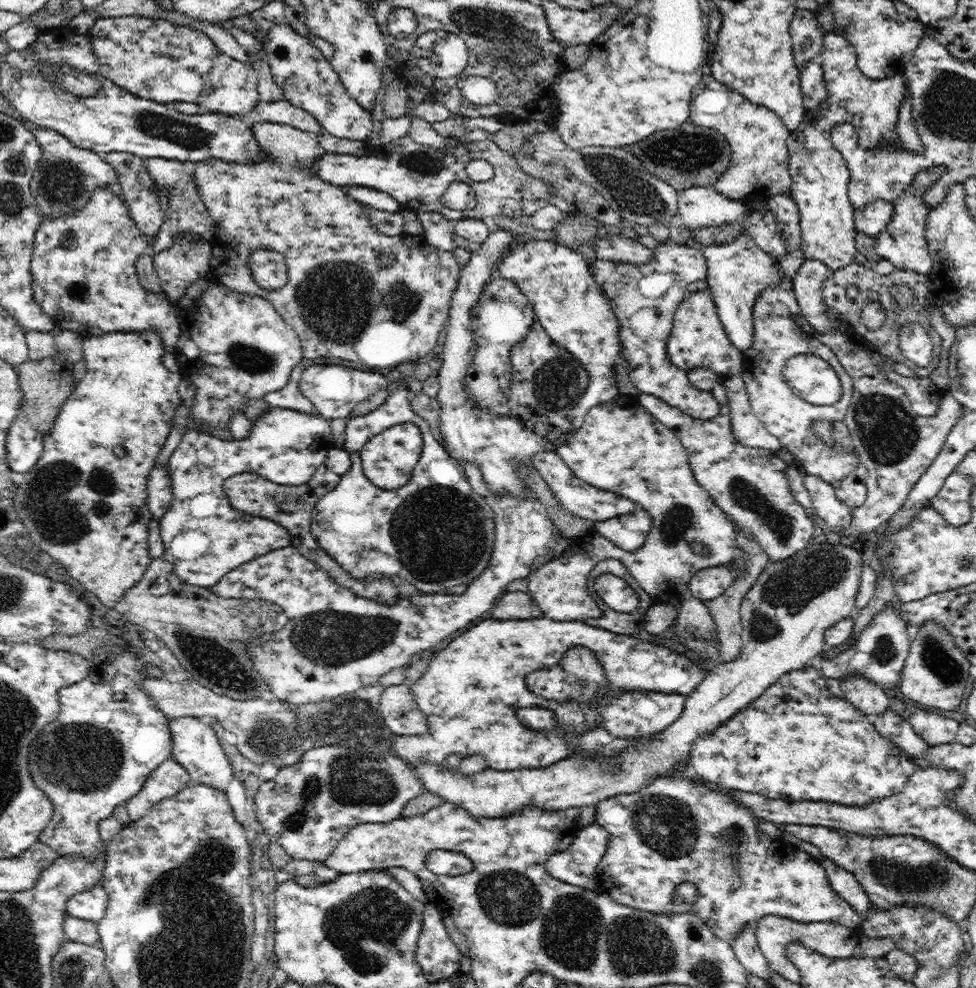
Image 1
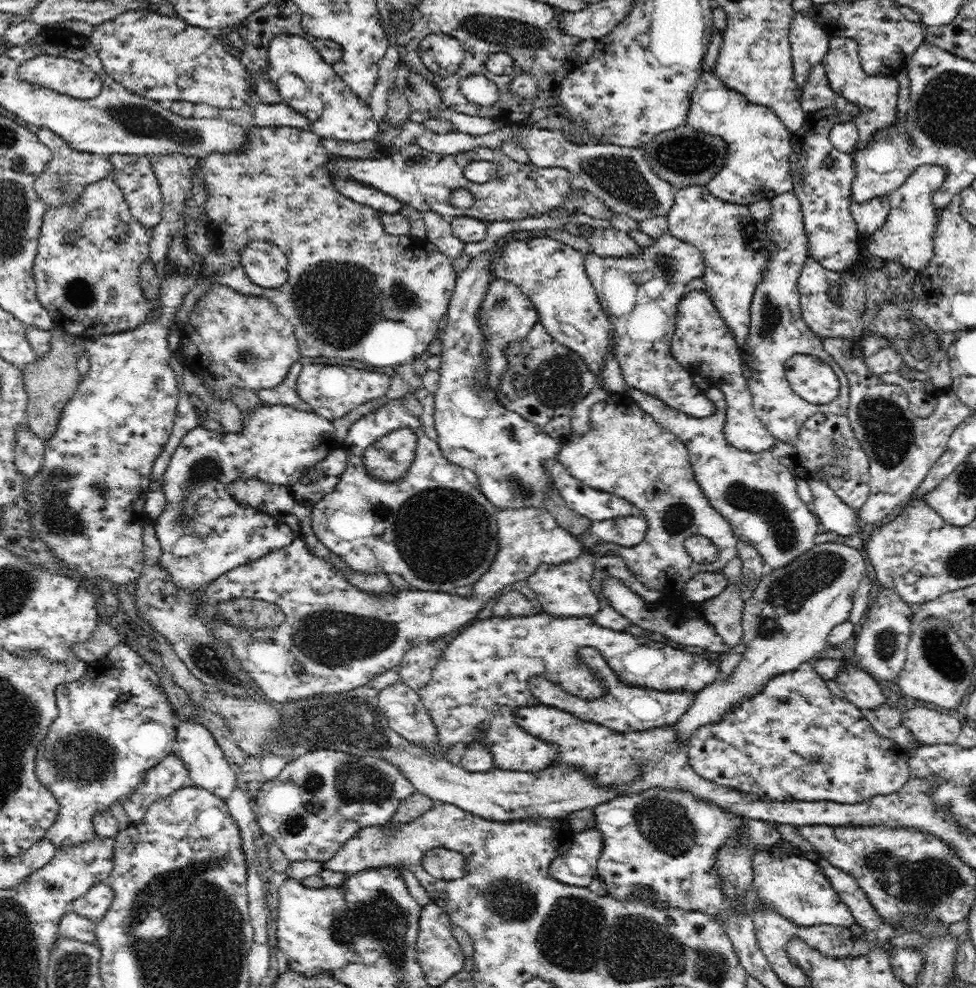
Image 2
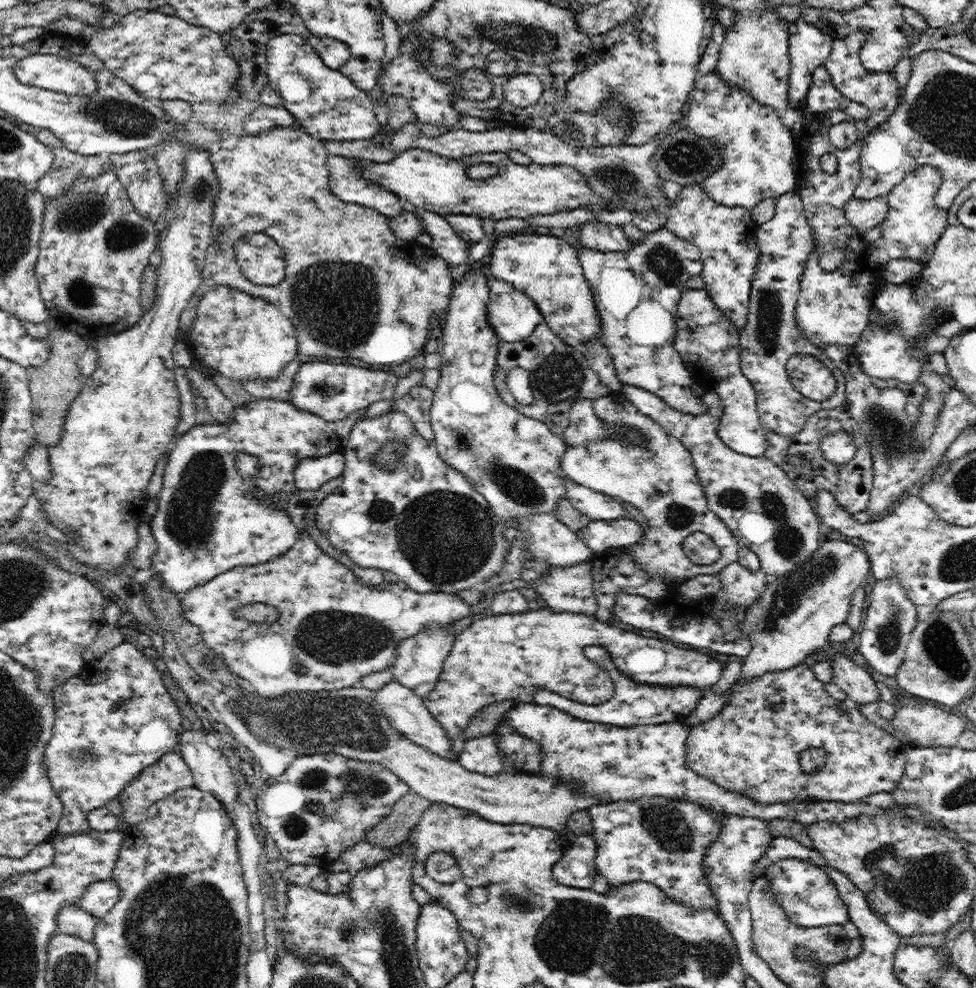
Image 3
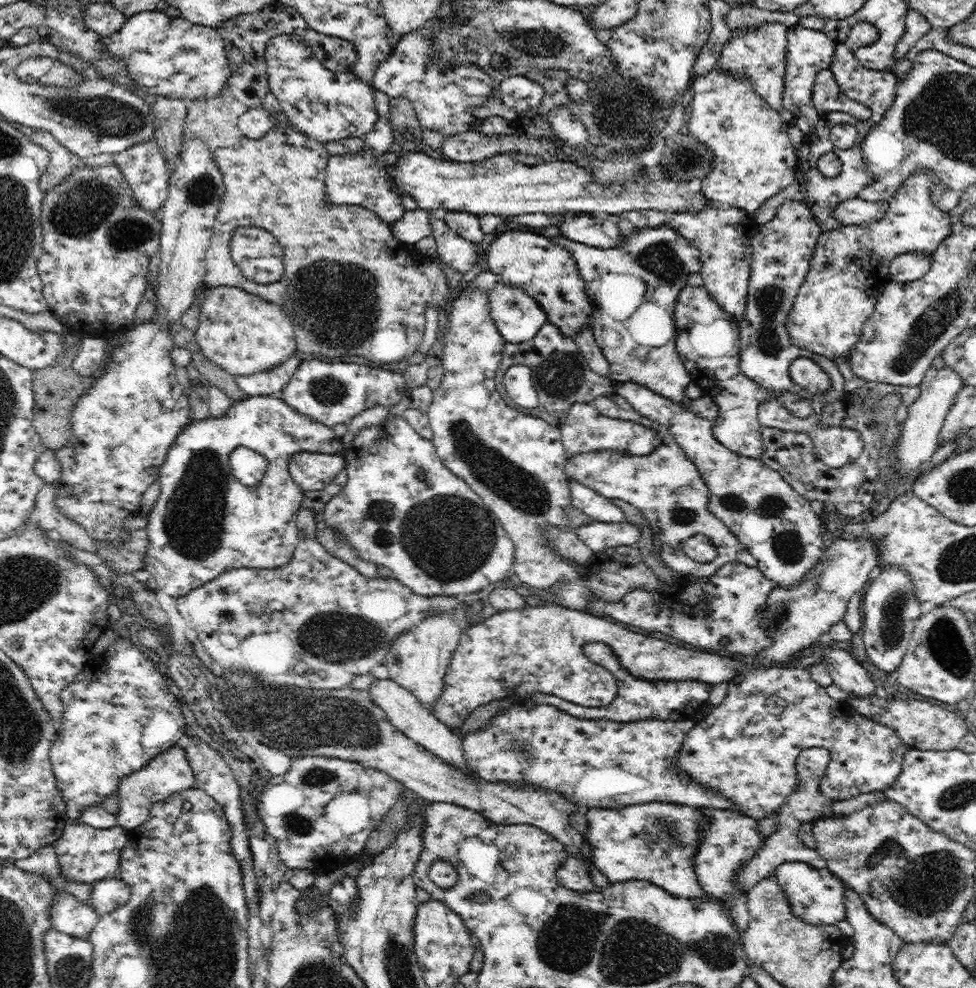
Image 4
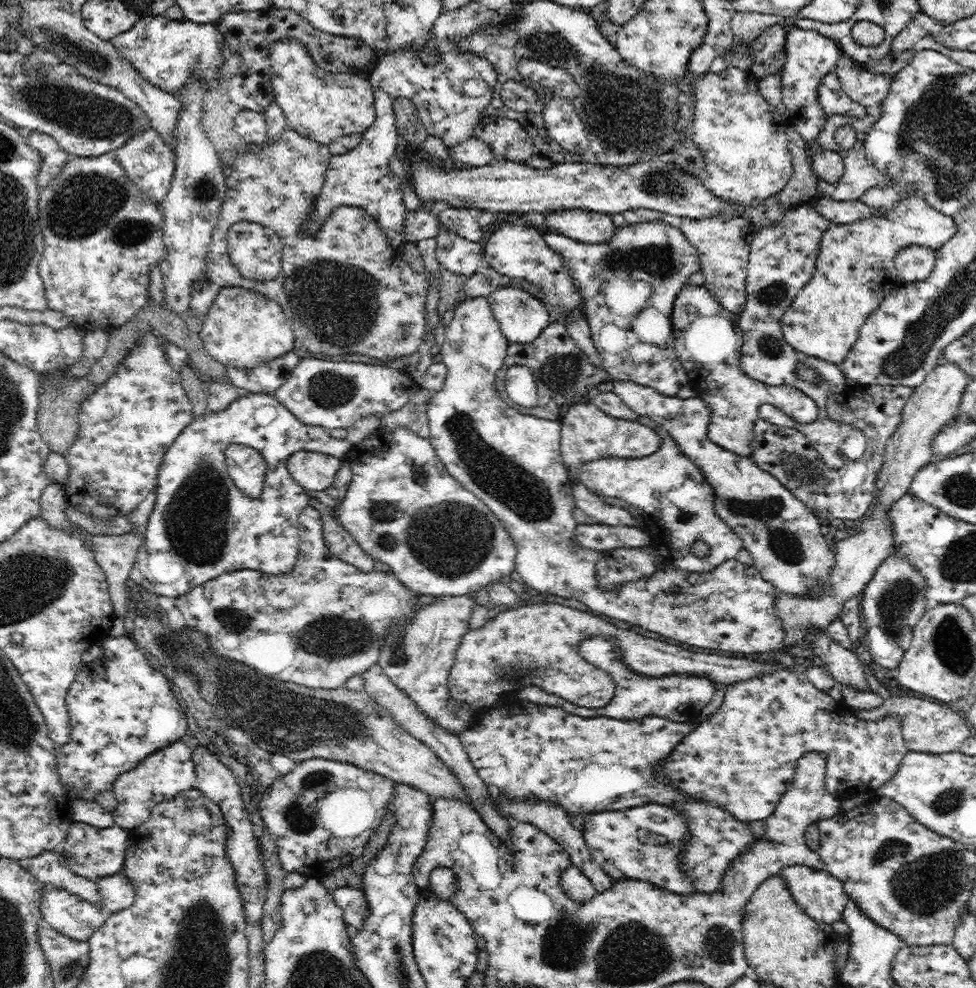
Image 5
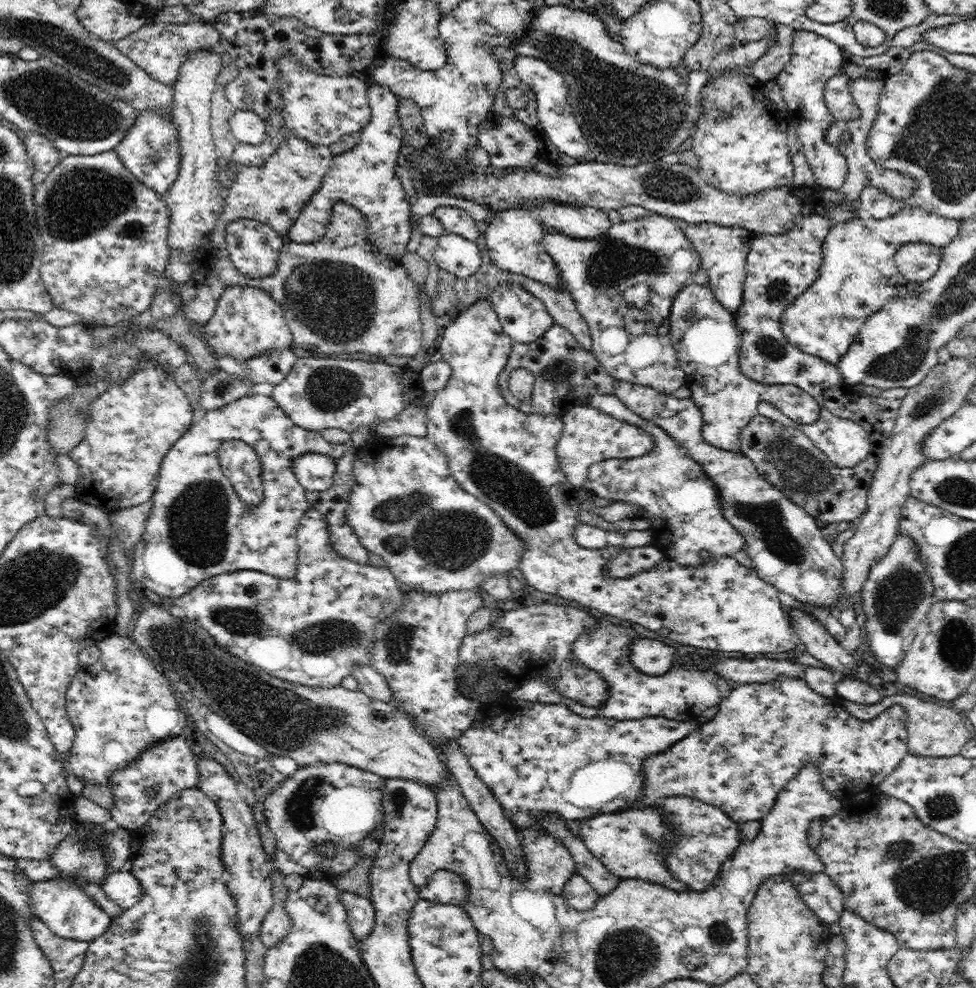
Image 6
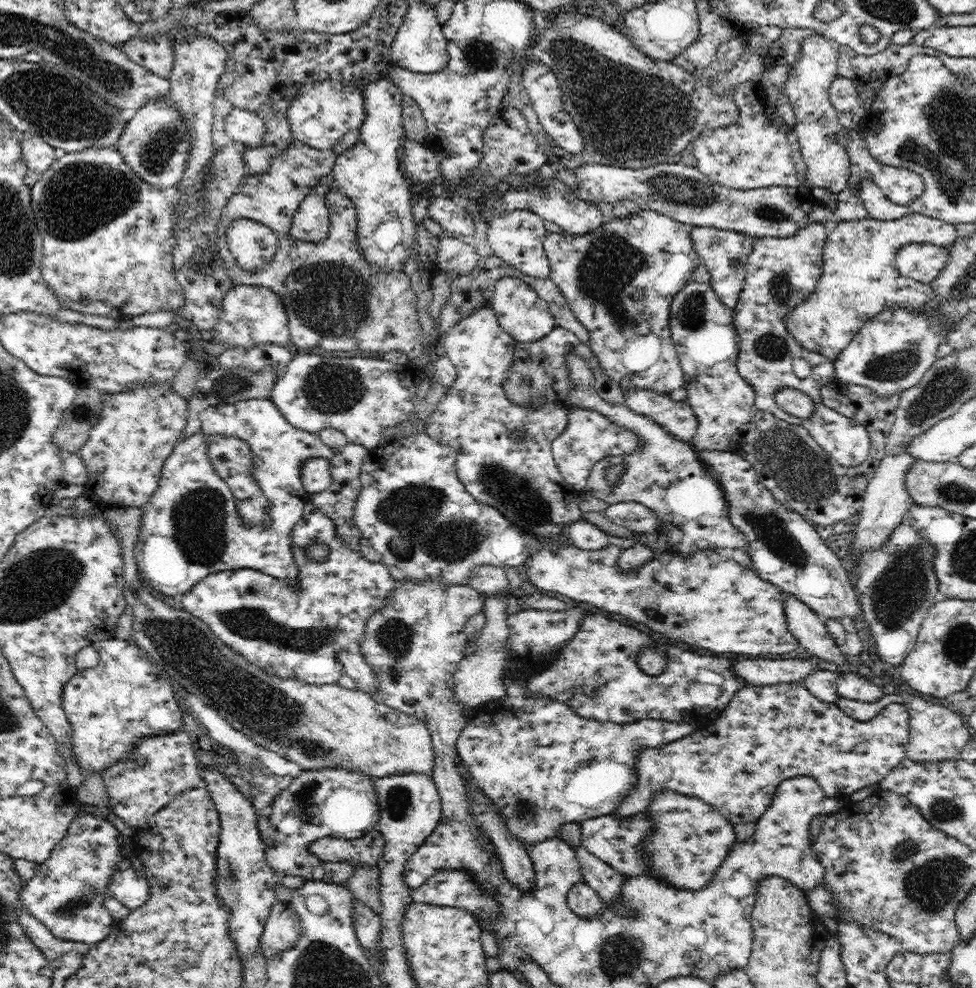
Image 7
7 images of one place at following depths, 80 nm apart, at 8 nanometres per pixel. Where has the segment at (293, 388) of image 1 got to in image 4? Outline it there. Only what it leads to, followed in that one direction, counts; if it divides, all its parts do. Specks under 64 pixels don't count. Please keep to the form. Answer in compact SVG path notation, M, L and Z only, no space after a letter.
M295 354L290 355L283 363L266 372L235 377L235 382L248 396L280 397L283 388L288 384L300 363L301 360Z

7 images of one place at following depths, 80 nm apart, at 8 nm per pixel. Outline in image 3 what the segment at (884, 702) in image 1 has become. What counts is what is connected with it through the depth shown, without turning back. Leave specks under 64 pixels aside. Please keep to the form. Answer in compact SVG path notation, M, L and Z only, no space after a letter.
M836 651L830 660L832 662L833 676L831 682L854 703L870 704L881 700L880 689L867 669L857 666L850 657L843 655L842 651Z

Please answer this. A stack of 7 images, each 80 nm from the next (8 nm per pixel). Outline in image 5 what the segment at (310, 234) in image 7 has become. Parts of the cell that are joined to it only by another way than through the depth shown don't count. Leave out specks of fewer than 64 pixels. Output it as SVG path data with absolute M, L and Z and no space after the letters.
M373 87L375 108L374 122L363 132L356 148L340 155L331 155L331 162L325 172L323 188L314 202L314 210L304 224L304 231L316 235L331 213L339 206L347 205L362 208L380 225L394 249L403 249L404 226L407 209L400 181L390 169L390 158L398 154L399 132L393 111L393 98L382 89Z

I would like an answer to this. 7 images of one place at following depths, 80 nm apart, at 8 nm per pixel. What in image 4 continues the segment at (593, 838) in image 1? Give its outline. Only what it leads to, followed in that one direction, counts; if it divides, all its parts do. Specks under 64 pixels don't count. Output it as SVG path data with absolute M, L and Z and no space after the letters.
M586 839L580 848L580 856L569 854L556 870L556 878L561 885L576 892L592 892L595 884L590 876L591 846Z

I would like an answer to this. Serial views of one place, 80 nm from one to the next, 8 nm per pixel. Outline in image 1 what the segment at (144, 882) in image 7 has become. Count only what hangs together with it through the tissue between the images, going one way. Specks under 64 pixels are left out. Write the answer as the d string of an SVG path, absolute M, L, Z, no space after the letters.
M98 882L90 890L72 896L66 902L65 914L98 923L105 915L107 902L108 891Z

